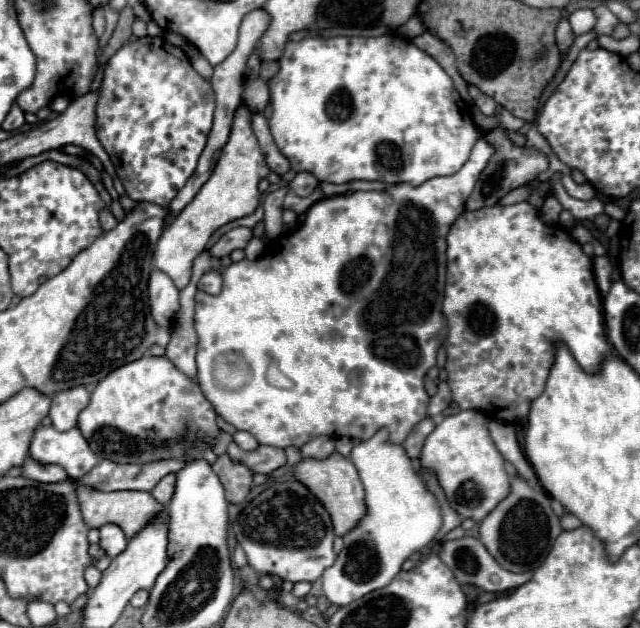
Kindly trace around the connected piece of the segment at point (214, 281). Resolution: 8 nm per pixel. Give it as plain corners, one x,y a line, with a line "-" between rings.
210,271
210,273
206,273
206,275
200,279
198,287
200,287
202,291
206,291
206,293
212,293
212,295
220,293
220,287
222,287
220,271

